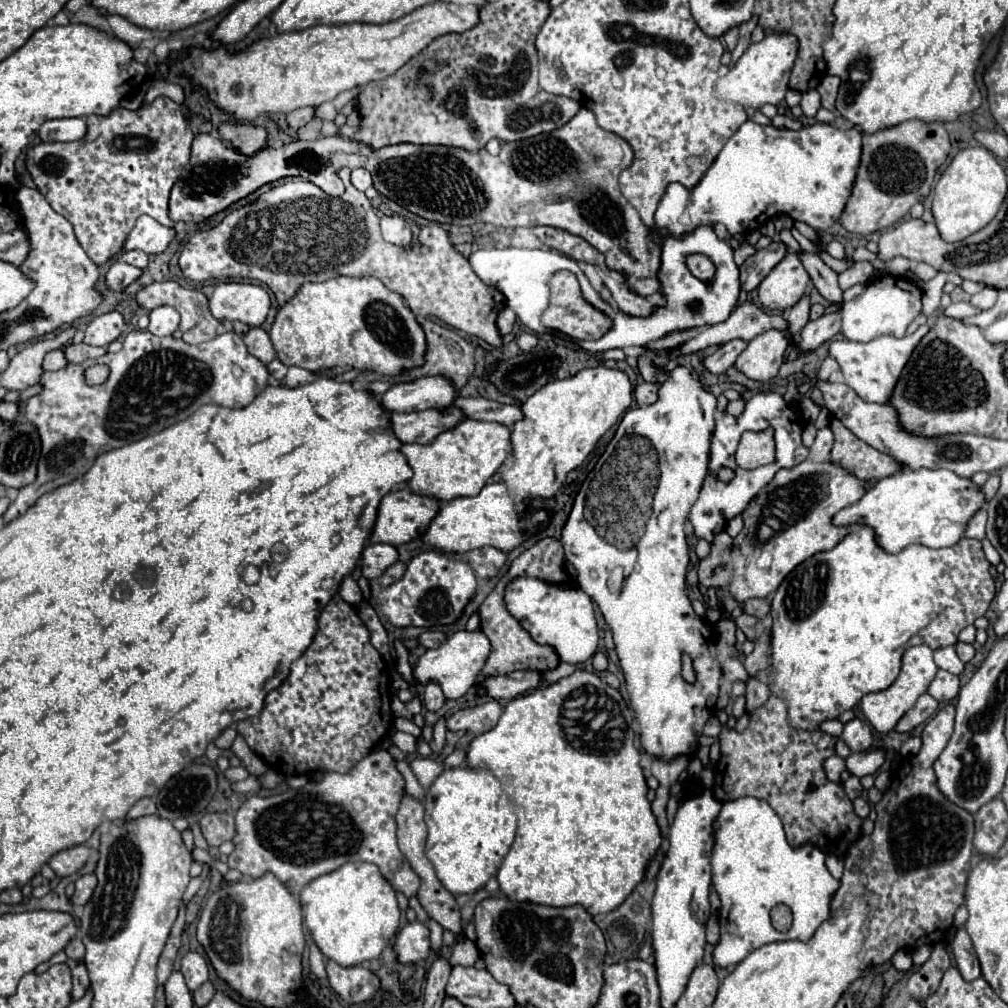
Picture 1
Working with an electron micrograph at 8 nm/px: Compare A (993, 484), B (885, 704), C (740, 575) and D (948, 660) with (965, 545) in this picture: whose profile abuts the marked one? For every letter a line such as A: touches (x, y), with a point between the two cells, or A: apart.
A: apart
B: touches (899, 671)
C: touches (807, 559)
D: touches (944, 646)

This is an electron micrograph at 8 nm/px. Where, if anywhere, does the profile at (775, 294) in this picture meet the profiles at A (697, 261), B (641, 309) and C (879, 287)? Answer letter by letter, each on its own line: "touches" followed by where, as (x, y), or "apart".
A: apart
B: apart
C: apart

